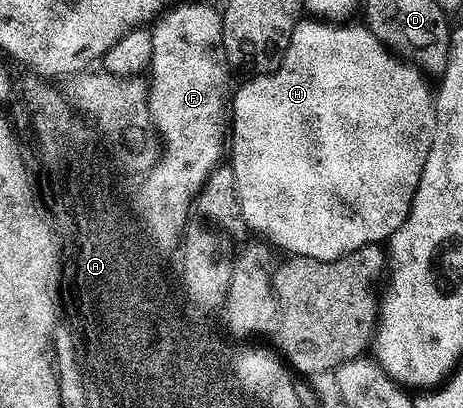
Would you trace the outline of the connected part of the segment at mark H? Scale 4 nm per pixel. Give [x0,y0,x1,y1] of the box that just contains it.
[229,18,435,260]

